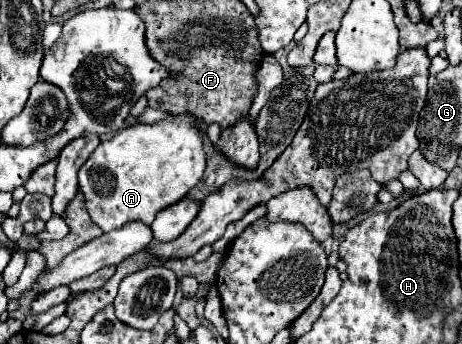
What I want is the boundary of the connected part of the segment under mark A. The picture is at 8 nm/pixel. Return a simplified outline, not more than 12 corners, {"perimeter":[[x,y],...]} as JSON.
{"perimeter":[[198,118],[132,124],[78,172],[104,232],[152,224],[206,170]]}

